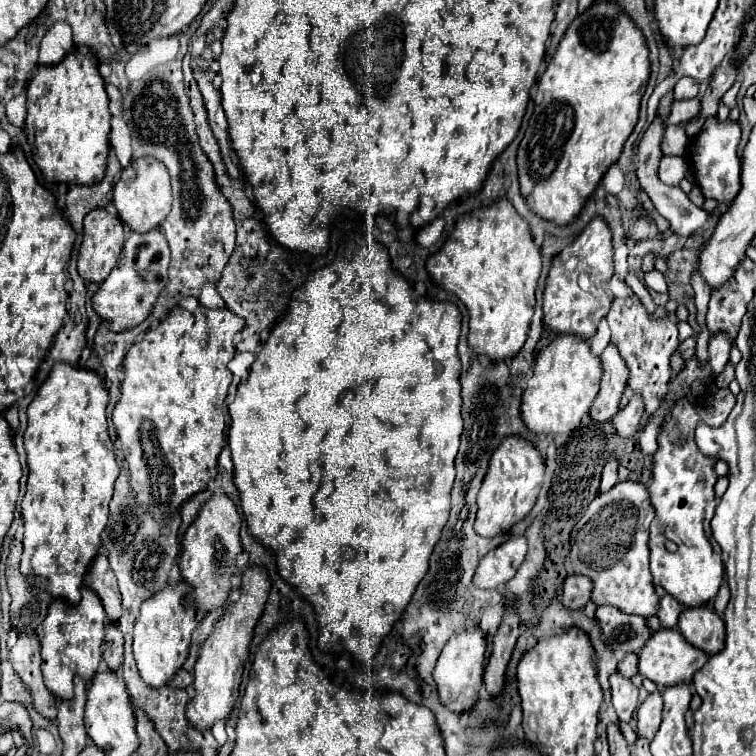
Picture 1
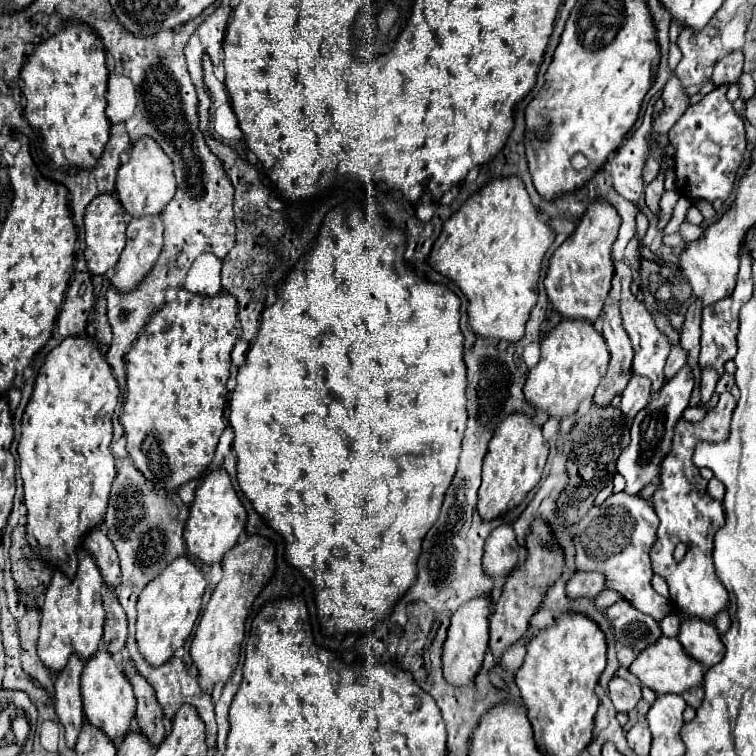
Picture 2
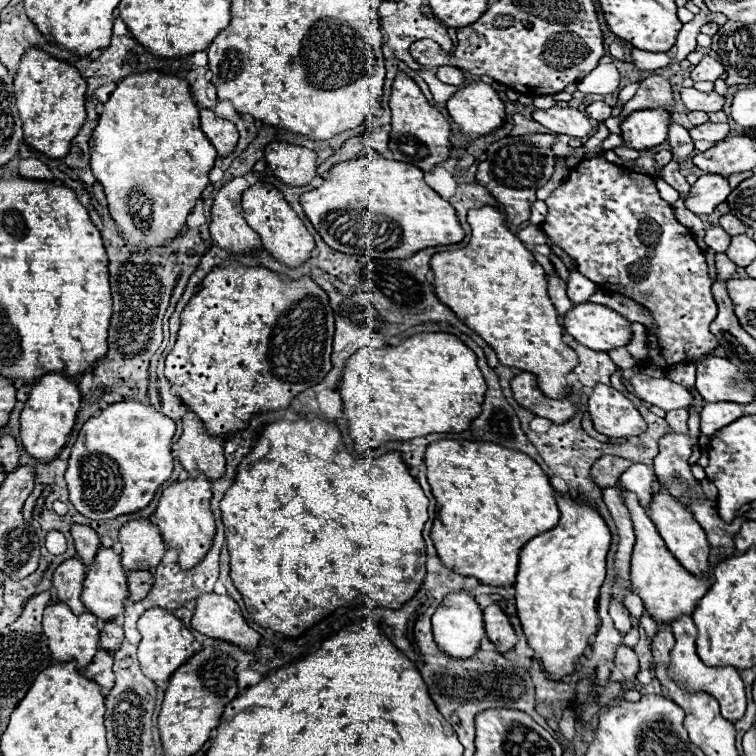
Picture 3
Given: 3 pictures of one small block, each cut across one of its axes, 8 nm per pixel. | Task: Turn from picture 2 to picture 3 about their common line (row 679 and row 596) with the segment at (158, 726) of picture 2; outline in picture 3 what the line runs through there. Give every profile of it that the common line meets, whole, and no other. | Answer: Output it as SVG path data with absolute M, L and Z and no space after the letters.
M130 570L128 572L128 602L142 600L152 586L154 578L148 570Z

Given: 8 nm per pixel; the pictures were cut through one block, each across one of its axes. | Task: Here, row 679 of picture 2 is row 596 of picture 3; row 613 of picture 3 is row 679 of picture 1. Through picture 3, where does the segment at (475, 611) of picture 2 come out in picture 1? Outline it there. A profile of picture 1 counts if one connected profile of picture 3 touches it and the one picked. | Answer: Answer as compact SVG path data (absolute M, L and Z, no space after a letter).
M480 626L464 628L460 634L452 636L442 648L438 664L434 668L434 680L436 680L442 704L446 704L446 708L450 708L452 712L464 712L476 704L478 692L482 688L484 652L486 652L486 638Z

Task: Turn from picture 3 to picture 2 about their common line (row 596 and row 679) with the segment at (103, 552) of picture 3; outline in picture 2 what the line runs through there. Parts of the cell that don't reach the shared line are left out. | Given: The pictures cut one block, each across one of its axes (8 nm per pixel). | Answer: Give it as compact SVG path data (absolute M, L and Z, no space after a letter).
M98 650L92 660L84 664L82 670L82 702L84 702L84 718L88 724L100 728L110 740L116 744L130 732L132 718L136 712L136 698L132 686L124 672L114 664L112 656L106 650Z

